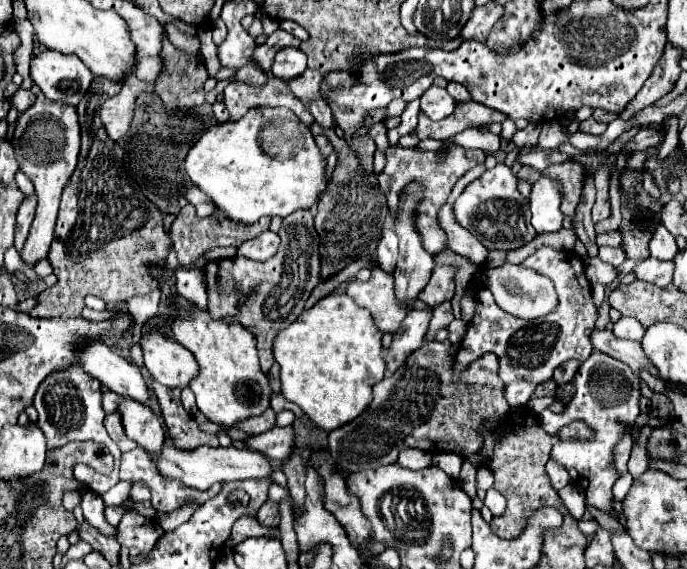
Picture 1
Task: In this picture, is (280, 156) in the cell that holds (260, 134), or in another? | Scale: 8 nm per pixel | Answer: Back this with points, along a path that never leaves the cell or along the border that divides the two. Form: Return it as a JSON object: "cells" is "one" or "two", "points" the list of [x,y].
{"cells":"one","points":[[276,140]]}

